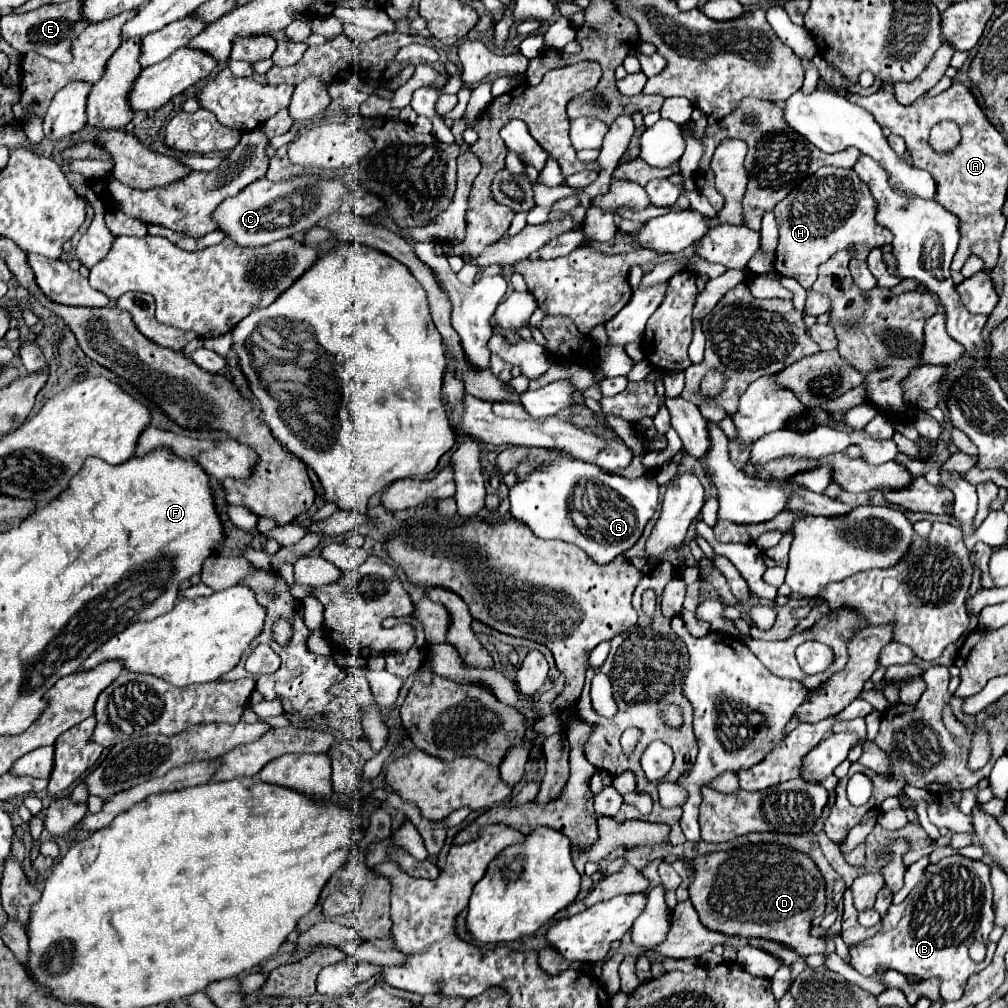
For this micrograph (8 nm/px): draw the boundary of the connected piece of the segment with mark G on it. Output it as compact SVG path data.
M557 457L551 463L541 463L539 467L535 467L535 471L527 475L527 479L517 481L509 489L511 515L515 519L521 519L525 525L529 525L531 531L541 539L559 539L581 547L599 565L613 561L617 555L625 553L637 543L655 507L658 507L658 500L659 485L651 473L639 479L625 479L605 473L593 463L577 461L571 457Z

